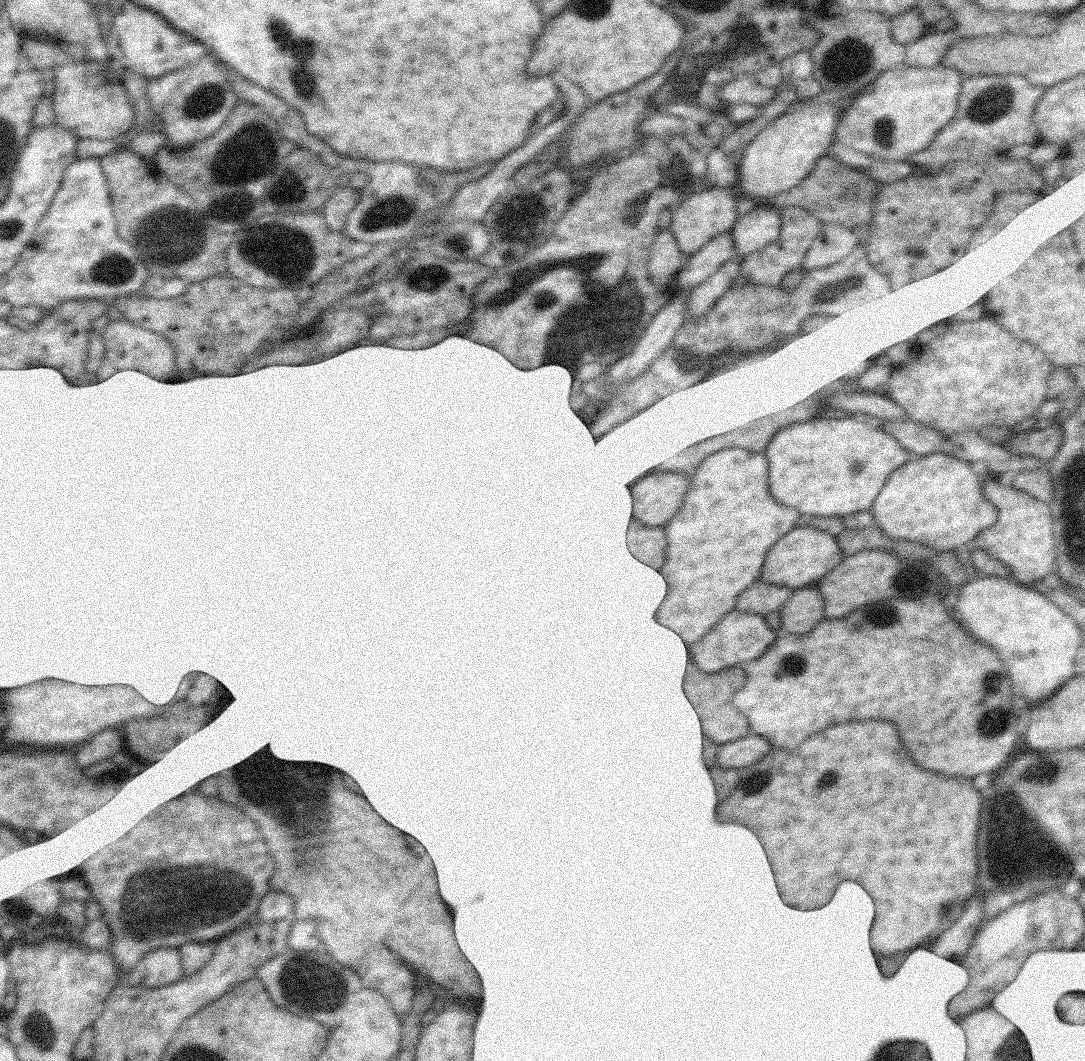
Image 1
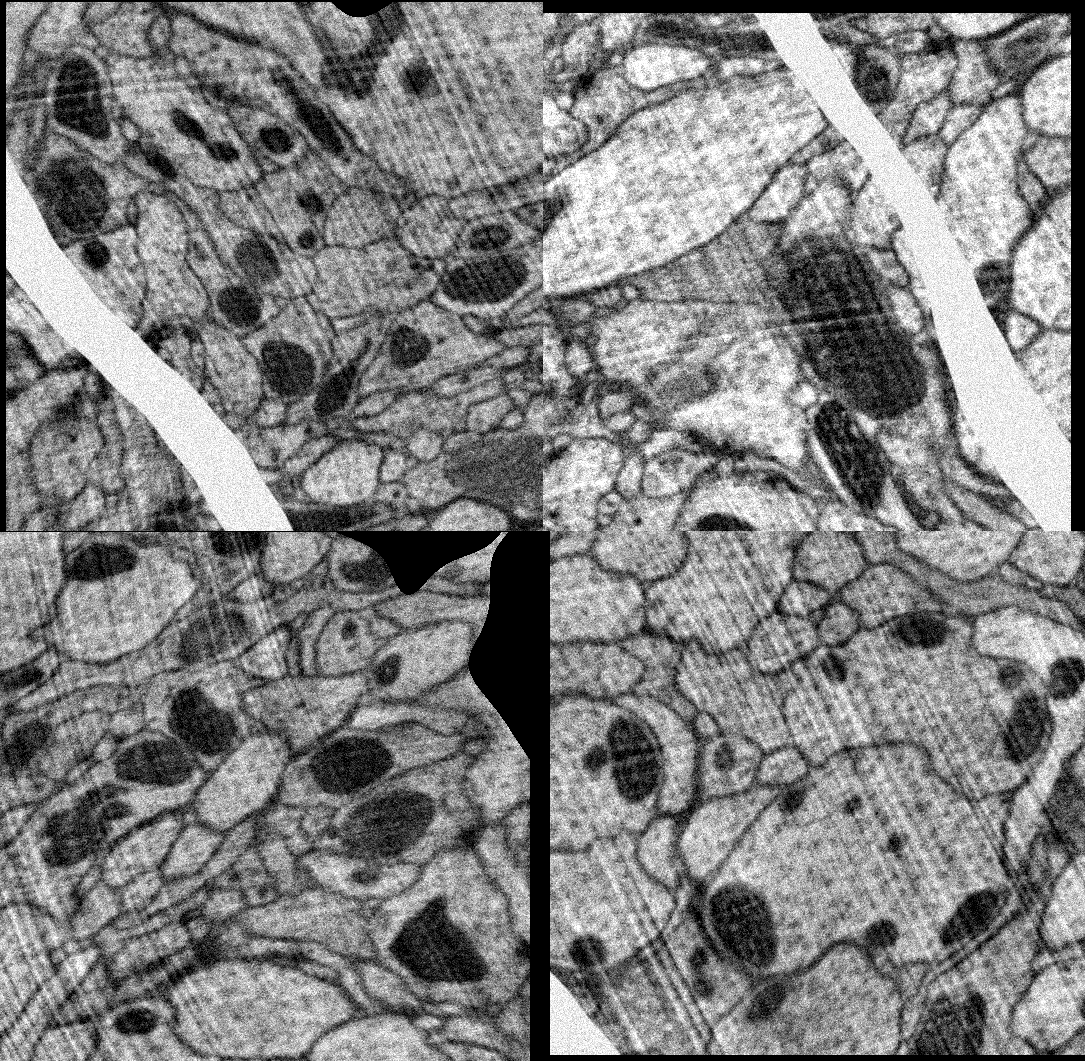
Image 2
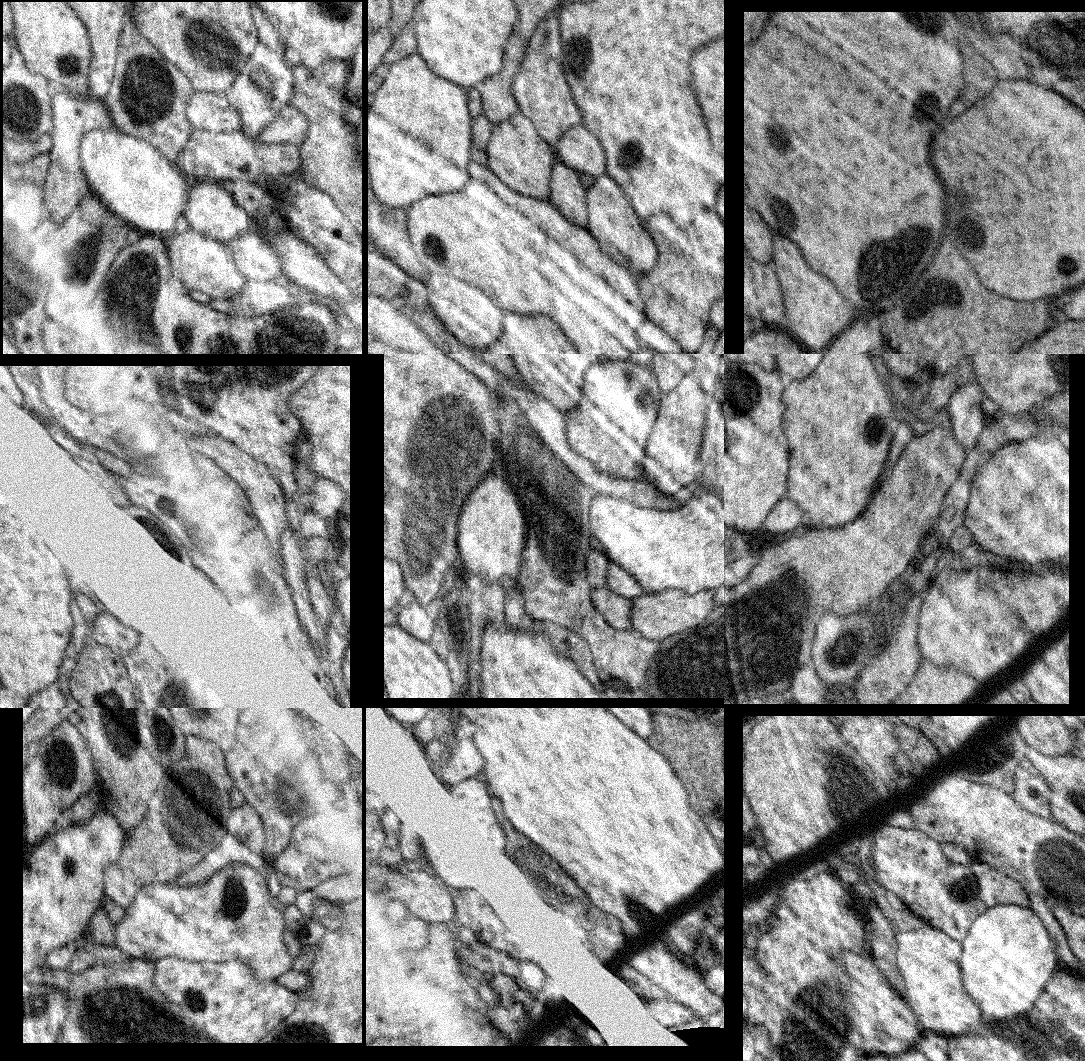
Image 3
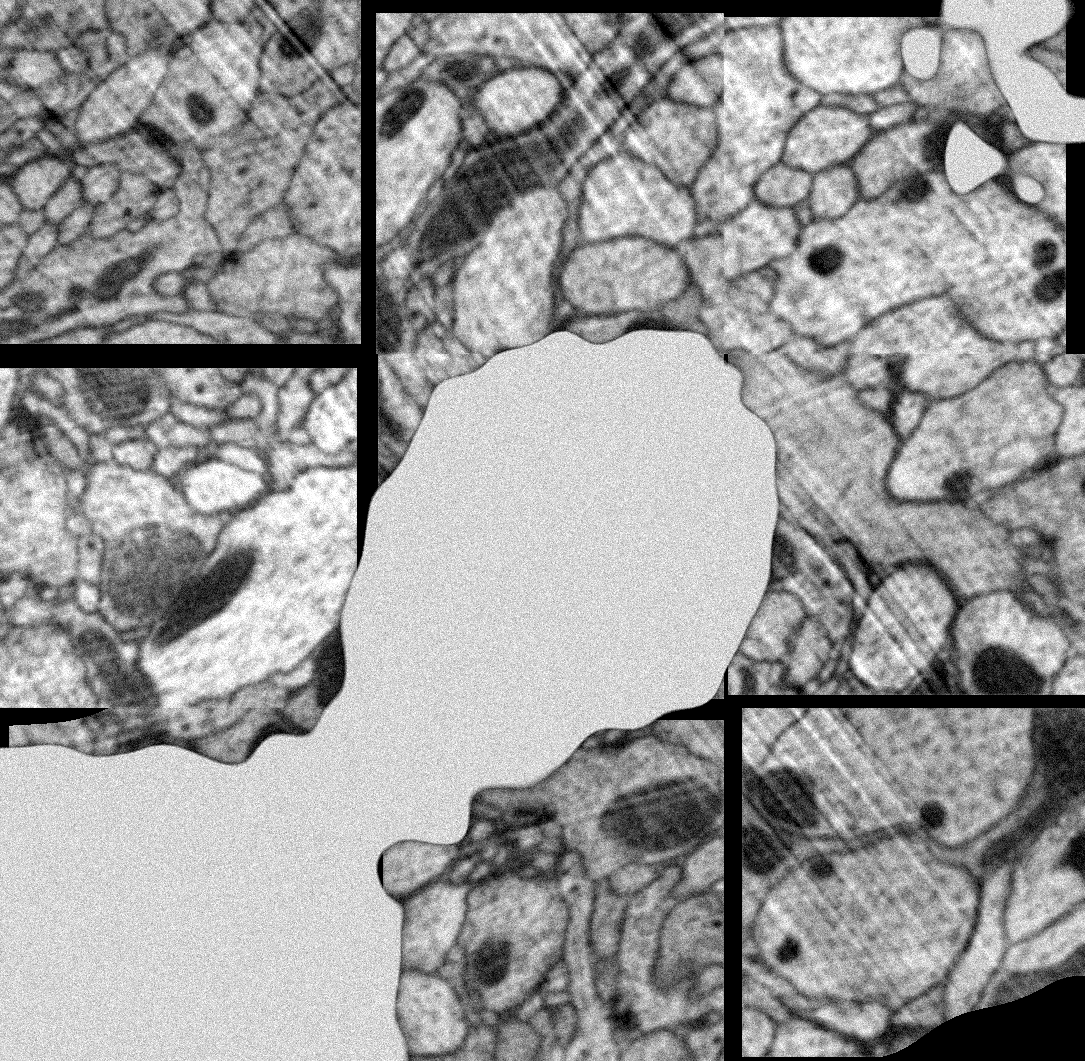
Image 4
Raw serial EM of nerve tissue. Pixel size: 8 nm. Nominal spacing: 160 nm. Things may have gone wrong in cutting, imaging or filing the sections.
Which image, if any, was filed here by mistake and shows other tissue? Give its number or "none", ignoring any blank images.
none

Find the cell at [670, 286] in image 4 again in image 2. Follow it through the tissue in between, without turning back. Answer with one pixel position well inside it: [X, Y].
[595, 669]

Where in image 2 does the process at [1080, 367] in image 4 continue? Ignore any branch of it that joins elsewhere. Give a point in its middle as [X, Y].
[680, 747]

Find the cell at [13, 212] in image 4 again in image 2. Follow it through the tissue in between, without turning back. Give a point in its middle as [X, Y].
[100, 907]

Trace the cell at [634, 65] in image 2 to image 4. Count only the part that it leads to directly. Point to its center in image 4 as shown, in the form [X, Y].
[217, 484]

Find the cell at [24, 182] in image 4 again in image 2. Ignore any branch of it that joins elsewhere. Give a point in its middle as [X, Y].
[144, 850]

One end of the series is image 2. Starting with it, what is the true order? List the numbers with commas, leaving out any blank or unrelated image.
2, 3, 1, 4

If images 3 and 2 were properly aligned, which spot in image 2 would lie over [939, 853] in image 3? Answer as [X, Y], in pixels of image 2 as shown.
[606, 491]

